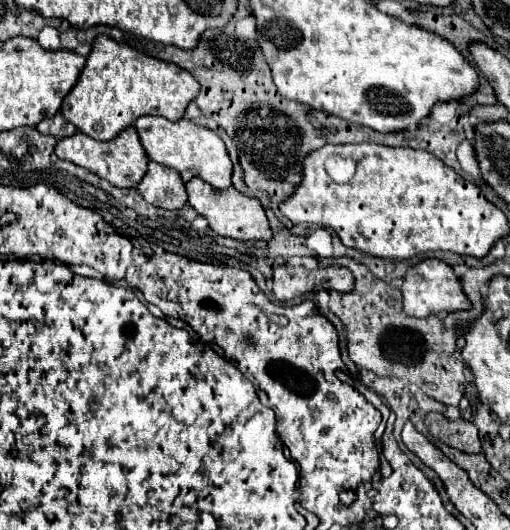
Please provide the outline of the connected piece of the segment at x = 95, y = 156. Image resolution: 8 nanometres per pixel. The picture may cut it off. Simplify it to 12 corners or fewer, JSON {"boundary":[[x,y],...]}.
{"boundary":[[135,128],[97,142],[73,134],[57,142],[73,162],[117,188],[133,188],[147,170]]}

